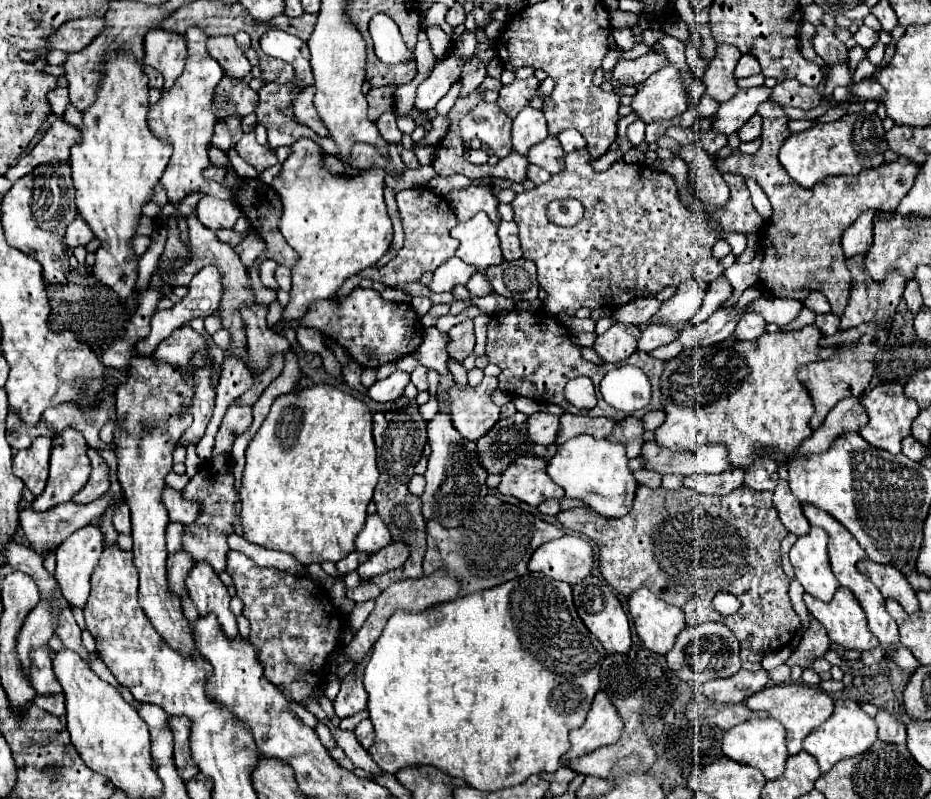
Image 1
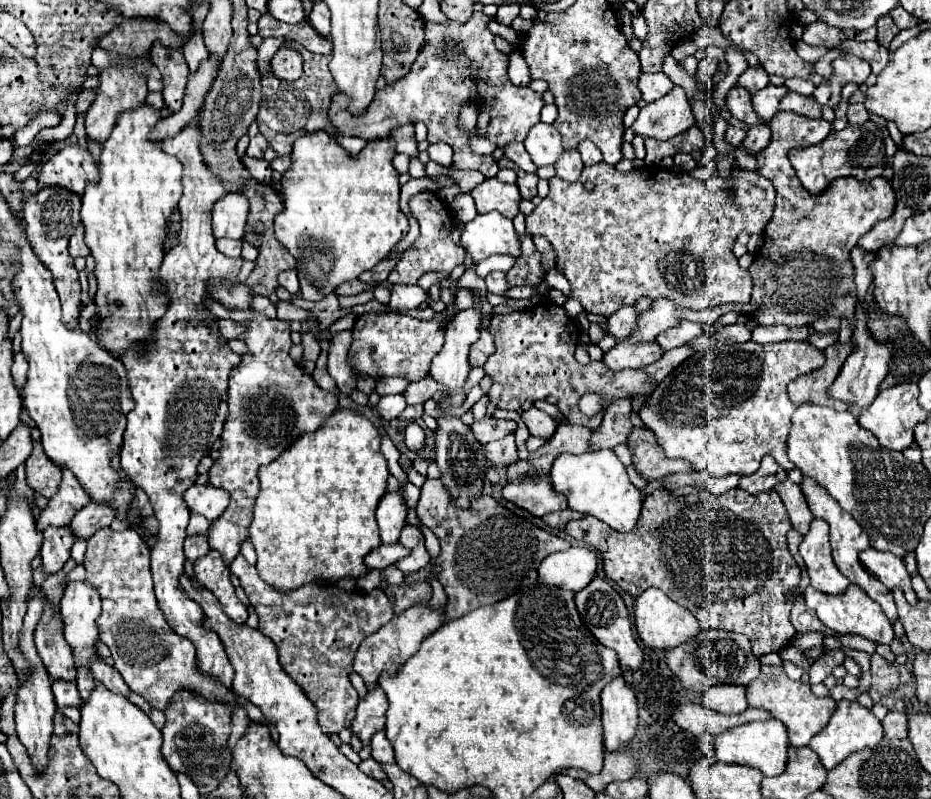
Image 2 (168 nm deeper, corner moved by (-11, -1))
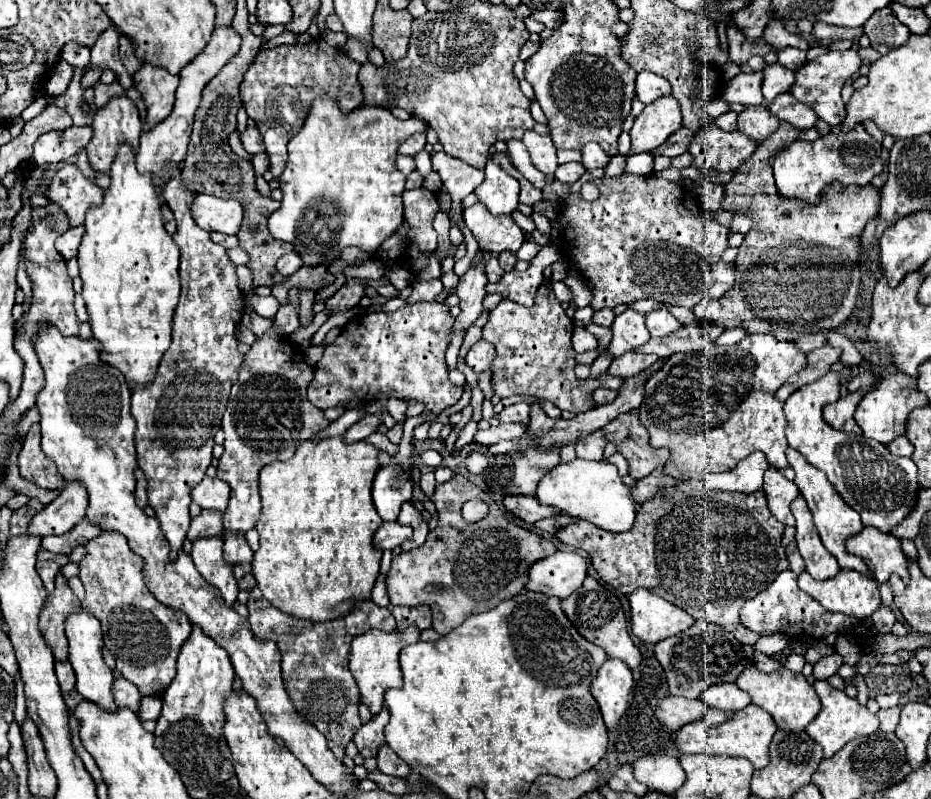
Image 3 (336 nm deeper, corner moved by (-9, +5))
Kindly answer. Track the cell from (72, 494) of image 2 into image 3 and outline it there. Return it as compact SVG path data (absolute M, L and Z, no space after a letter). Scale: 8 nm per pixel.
M71 481L55 501L51 501L41 513L31 519L27 535L65 535L85 517L85 509L87 491L81 487L81 483Z

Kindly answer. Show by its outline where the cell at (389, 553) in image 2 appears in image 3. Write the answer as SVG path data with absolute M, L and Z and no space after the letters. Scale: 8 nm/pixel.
M389 521L377 529L373 543L377 549L385 551L385 549L395 549L397 545L401 545L409 537L411 537L411 527L401 525L397 521Z

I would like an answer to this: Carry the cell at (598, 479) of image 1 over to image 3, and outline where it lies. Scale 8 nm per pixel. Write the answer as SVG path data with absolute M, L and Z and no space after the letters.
M575 459L571 463L561 463L551 469L537 485L535 499L541 505L557 507L561 513L585 519L603 531L623 533L633 527L635 503L629 495L629 487L621 483L617 469L605 461L583 461Z

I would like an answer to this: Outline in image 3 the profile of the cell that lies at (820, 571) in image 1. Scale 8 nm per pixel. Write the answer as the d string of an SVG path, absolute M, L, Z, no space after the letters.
M801 495L791 503L791 513L797 521L795 541L797 541L797 549L799 549L801 557L805 559L807 573L811 573L813 579L819 579L819 581L829 579L831 575L837 575L839 565L837 565L835 557L823 547L823 543L815 531L813 519L811 519L811 511Z

